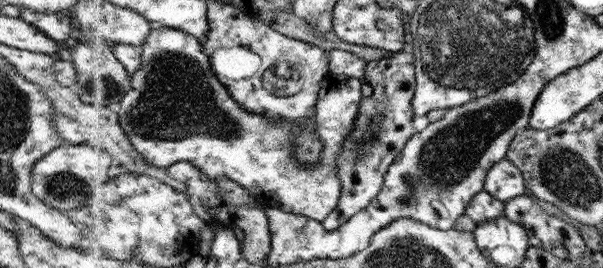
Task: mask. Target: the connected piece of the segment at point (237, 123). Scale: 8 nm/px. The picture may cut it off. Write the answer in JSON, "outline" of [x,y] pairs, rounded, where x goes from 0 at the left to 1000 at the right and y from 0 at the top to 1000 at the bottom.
{"outline":[[[275,97],[254,108],[237,172],[237,220],[237,257],[219,276],[222,328],[194,407],[224,552],[250,616],[279,627],[300,601],[317,601],[357,672],[393,672],[439,772],[506,802],[532,832],[562,780],[567,660],[559,593],[572,519],[585,489],[592,429],[597,429],[604,317],[600,299],[551,269],[542,280],[526,392],[526,485],[539,530],[539,571],[529,608],[499,608],[489,571],[496,481],[476,444],[469,451],[459,437],[439,437],[439,425],[410,414],[365,295],[352,209],[340,194],[337,153],[325,131]]]}

